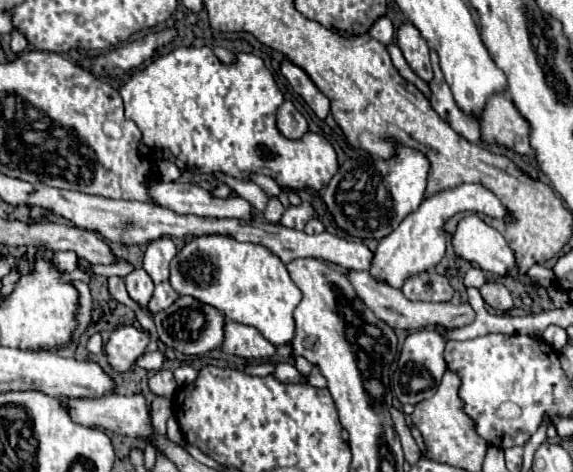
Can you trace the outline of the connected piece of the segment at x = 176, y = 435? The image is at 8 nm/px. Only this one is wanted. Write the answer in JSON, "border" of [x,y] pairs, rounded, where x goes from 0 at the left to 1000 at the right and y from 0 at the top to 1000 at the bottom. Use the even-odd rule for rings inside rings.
{"border":[[[298,881],[291,892],[291,924],[298,930],[298,934],[319,947],[323,930],[319,930],[319,922],[314,919],[318,917],[312,898],[309,896],[309,888],[305,881]]]}

